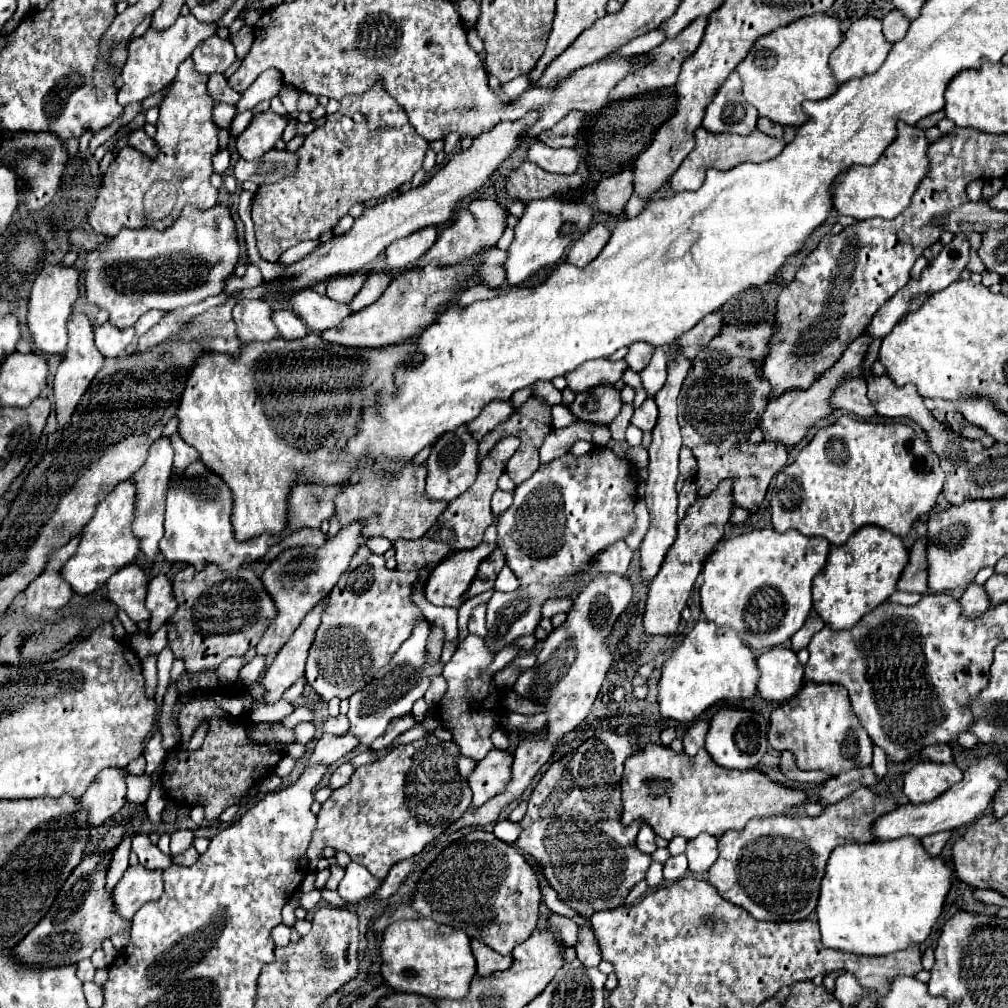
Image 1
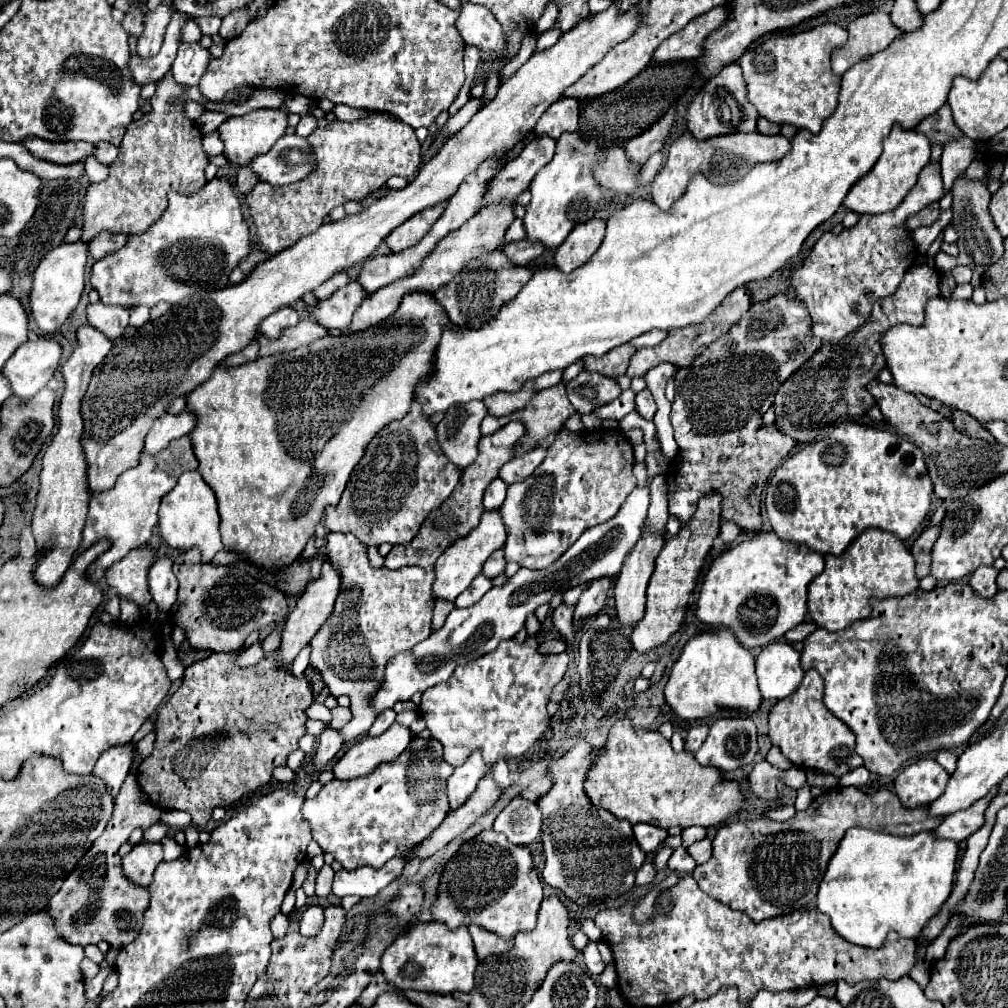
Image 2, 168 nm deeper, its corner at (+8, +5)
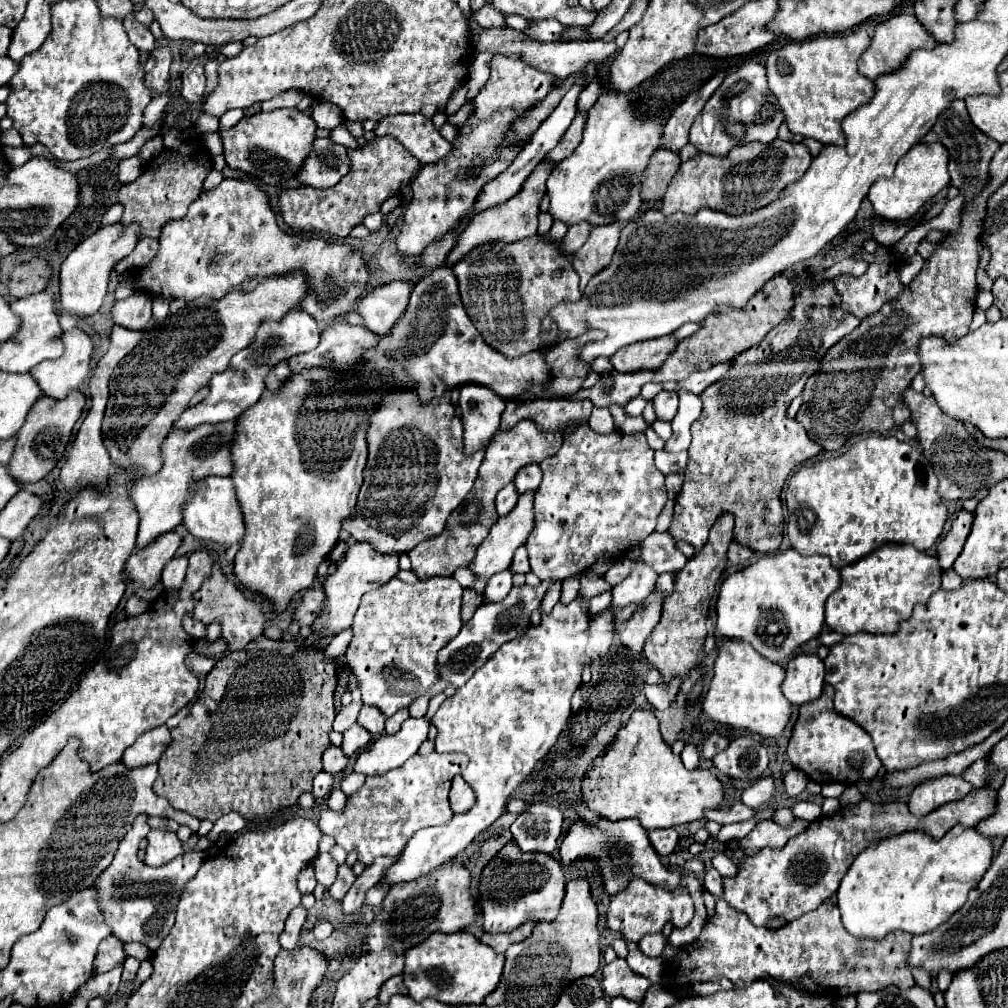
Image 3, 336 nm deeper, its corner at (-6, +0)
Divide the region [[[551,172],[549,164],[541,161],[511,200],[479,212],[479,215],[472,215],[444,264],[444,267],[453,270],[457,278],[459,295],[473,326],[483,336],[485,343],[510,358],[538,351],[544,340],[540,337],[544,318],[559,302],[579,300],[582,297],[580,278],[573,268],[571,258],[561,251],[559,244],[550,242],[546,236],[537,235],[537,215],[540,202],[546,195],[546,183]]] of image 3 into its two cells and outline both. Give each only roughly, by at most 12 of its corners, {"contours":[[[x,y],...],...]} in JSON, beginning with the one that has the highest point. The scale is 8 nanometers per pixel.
{"contours":[[[541,161],[518,194],[472,215],[444,267],[479,245],[537,235],[552,169]],[[543,235],[457,262],[463,307],[510,358],[538,351],[544,318],[582,297]]]}

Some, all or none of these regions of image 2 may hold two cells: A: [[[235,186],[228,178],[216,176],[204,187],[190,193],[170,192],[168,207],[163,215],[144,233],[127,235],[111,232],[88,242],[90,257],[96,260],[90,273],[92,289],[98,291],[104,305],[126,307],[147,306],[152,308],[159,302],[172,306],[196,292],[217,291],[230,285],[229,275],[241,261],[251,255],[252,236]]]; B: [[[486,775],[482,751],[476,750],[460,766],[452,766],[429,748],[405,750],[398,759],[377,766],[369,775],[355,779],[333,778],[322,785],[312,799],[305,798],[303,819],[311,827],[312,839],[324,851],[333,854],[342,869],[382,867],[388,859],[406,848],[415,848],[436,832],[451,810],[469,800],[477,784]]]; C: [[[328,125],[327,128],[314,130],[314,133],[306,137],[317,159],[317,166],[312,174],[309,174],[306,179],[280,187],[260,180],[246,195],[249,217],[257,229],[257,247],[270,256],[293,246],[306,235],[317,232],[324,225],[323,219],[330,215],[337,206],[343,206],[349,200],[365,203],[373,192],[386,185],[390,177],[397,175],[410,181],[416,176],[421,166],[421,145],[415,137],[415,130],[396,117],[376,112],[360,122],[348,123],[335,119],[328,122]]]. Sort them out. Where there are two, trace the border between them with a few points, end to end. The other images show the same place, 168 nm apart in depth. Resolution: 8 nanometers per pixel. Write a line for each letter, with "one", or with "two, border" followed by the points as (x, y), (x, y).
A: two, border (130, 236), (123, 247), (114, 253), (106, 254), (96, 260)
B: two, border (454, 766), (452, 773), (445, 780), (444, 788), (445, 797), (451, 809)
C: one

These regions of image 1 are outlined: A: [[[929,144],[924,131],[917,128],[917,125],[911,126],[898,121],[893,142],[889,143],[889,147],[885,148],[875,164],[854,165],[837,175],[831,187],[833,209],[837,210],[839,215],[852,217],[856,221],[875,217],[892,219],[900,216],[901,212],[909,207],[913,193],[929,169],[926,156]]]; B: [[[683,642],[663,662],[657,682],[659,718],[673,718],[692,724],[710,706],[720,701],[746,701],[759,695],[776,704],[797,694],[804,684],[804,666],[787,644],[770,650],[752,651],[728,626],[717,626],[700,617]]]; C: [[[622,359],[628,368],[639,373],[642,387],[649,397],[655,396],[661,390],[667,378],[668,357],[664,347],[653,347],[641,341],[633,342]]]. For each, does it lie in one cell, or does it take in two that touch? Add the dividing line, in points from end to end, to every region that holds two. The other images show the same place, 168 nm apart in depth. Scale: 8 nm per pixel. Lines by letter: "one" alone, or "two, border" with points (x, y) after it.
A: one
B: two, border (757, 654), (755, 657), (759, 674), (755, 688), (757, 694)
C: two, border (654, 347), (648, 362), (637, 372)

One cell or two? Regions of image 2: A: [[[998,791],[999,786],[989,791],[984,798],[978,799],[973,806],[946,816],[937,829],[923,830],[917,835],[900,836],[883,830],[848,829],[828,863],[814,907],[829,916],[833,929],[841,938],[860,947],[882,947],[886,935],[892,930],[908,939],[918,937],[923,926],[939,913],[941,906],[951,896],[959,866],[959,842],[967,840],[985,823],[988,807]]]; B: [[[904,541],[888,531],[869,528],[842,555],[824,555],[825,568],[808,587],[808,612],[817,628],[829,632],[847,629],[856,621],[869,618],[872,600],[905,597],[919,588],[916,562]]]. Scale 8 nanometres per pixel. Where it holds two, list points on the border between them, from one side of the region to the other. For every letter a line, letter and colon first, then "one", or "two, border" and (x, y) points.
A: two, border (934, 830), (941, 838), (950, 838), (958, 842)
B: one

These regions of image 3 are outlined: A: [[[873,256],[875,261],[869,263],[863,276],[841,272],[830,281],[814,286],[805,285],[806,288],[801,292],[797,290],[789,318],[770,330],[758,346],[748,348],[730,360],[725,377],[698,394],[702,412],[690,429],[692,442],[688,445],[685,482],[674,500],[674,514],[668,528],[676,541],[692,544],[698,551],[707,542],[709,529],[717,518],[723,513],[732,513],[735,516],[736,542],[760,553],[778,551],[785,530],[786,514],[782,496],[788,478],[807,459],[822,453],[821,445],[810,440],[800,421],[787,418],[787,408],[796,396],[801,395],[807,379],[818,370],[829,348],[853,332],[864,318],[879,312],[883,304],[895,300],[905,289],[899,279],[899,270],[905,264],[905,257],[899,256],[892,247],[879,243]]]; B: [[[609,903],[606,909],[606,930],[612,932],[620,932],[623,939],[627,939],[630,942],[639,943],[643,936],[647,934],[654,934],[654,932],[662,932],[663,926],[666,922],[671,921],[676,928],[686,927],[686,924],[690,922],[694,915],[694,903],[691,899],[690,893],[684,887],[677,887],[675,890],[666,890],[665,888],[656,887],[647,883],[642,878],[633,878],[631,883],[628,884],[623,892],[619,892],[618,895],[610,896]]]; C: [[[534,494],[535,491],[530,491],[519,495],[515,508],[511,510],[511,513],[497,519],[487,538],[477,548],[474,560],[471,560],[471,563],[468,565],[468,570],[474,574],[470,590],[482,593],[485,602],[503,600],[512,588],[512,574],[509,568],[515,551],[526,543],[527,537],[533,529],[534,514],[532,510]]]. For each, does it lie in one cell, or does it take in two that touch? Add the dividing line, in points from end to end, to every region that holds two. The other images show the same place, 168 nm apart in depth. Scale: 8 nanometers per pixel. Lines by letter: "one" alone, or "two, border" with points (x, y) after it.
A: two, border (830, 280), (837, 303), (829, 313), (835, 319), (851, 313), (859, 321)
B: one
C: two, border (508, 569), (502, 569), (495, 574), (486, 583), (483, 592)

